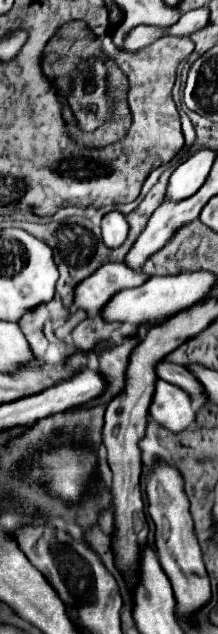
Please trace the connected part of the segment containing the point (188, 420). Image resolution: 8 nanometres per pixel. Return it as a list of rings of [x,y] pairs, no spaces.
[[[157,380],[157,394],[153,396],[149,412],[153,420],[171,432],[187,430],[195,424],[197,418],[191,406],[191,396],[165,380]]]

